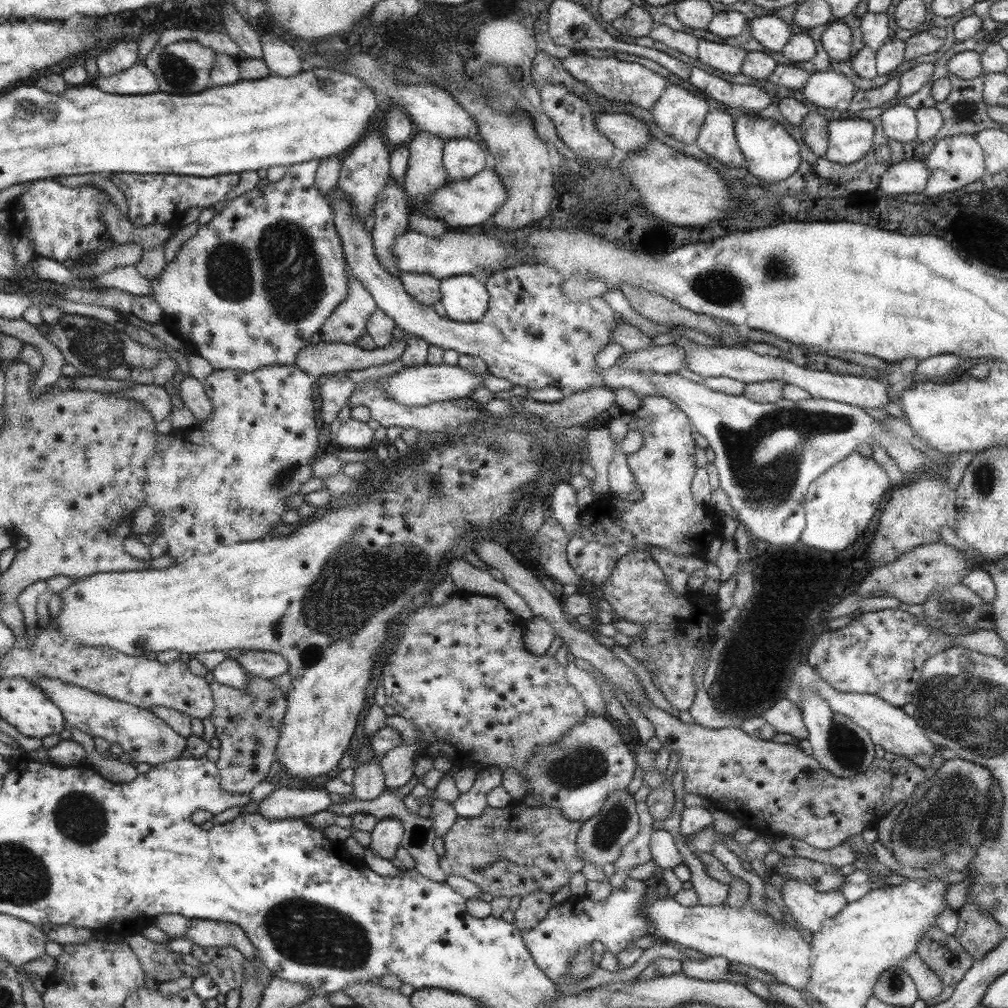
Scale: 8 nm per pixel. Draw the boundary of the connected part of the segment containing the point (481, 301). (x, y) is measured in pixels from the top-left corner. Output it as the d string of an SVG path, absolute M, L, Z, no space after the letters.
M462 274L442 281L442 304L446 318L454 322L474 323L485 317L488 306L488 290L476 276Z

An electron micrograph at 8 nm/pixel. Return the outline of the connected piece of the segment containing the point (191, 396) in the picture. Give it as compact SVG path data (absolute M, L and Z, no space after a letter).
M186 375L180 383L179 395L183 404L190 409L190 412L194 413L198 422L210 418L213 413L213 402L205 393L204 382L191 375Z

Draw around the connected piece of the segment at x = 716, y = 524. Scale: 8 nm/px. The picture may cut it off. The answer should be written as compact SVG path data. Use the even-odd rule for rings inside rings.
M643 395L641 397L640 406L635 411L626 414L625 416L629 419L629 422L631 423L631 426L633 428L640 428L639 422L643 418L646 418L648 415L652 416L653 422L650 425L646 425L642 430L643 445L638 451L627 455L627 463L629 464L630 470L632 471L636 488L642 495L641 498L638 498L635 501L625 501L624 499L617 499L614 493L609 492L609 496L604 498L604 500L594 500L591 505L589 505L585 510L581 512L580 520L578 520L578 530L576 530L576 533L572 533L572 538L569 538L569 546L567 547L567 560L570 564L570 567L575 570L575 574L577 576L593 582L595 585L598 585L598 587L603 587L604 585L606 585L606 581L608 581L608 579L610 579L610 575L614 573L614 567L617 566L617 563L623 557L626 557L626 554L632 553L632 551L634 550L643 551L644 549L646 549L646 547L652 547L654 549L666 549L666 551L674 555L678 555L678 557L695 557L706 559L706 554L709 552L709 546L712 541L715 540L715 538L721 538L721 532L723 528L723 524L721 521L722 514L718 514L718 512L714 510L714 508L712 508L711 506L705 507L701 504L698 504L693 499L691 484L693 481L694 470L696 470L697 467L695 464L696 459L694 455L694 448L696 448L696 444L694 439L692 439L691 433L691 429L694 428L694 426L692 425L691 420L689 419L685 411L680 410L680 408L678 408L676 404L670 402L670 399L662 398L660 395Z

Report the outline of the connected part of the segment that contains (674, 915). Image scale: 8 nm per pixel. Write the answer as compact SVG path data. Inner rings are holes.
M666 897L657 899L644 910L656 937L691 948L708 957L723 956L734 965L754 966L771 973L775 980L796 990L803 991L806 981L809 981L812 946L804 941L800 931L787 922L776 921L767 911L757 911L749 900L740 908L727 903L687 907L678 904L672 897Z

